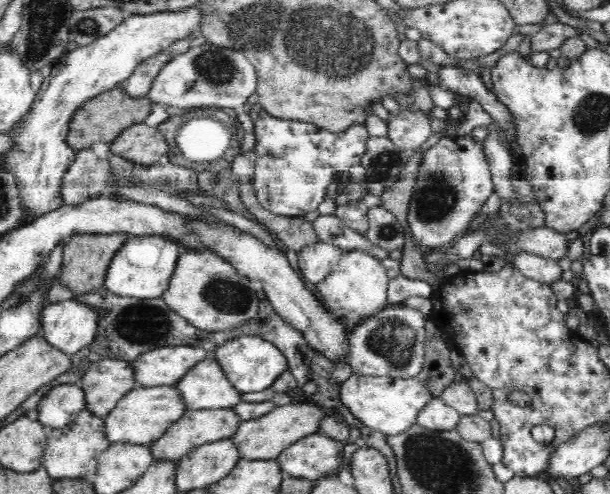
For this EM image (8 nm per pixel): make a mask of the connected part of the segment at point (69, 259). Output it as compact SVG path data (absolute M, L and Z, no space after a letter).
M125 233L112 234L77 234L69 237L63 247L63 260L61 262L61 272L55 277L55 282L59 282L69 288L75 297L81 297L89 292L99 290L104 286L104 278L110 267L111 259L122 249L123 244L130 239Z

